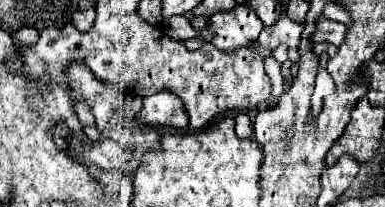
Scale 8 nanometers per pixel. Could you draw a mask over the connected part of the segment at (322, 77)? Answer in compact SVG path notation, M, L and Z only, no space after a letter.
M326 54L320 56L320 70L316 76L316 90L312 94L312 114L316 116L322 110L322 100L324 96L334 92L334 82L330 78L330 74L326 72Z

